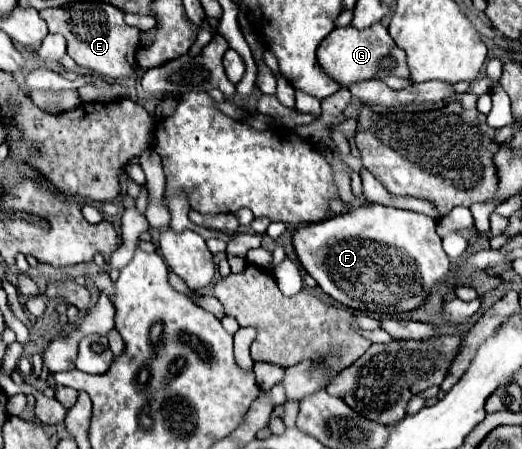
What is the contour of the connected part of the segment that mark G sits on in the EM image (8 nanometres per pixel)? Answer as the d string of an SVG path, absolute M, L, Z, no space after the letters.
M372 24L366 30L356 30L352 26L346 28L334 28L326 40L318 46L316 52L318 66L324 74L328 74L332 80L338 80L342 88L348 88L360 80L384 80L386 76L400 76L408 78L410 70L406 68L406 54L394 44L388 30L382 24Z

